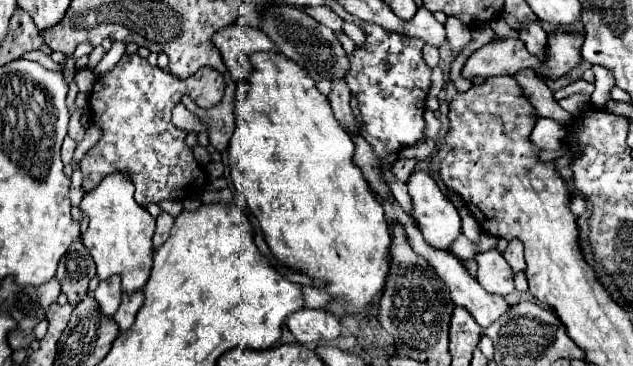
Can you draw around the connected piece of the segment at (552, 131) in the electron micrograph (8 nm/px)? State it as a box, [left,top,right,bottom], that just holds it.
[531,118,565,152]

